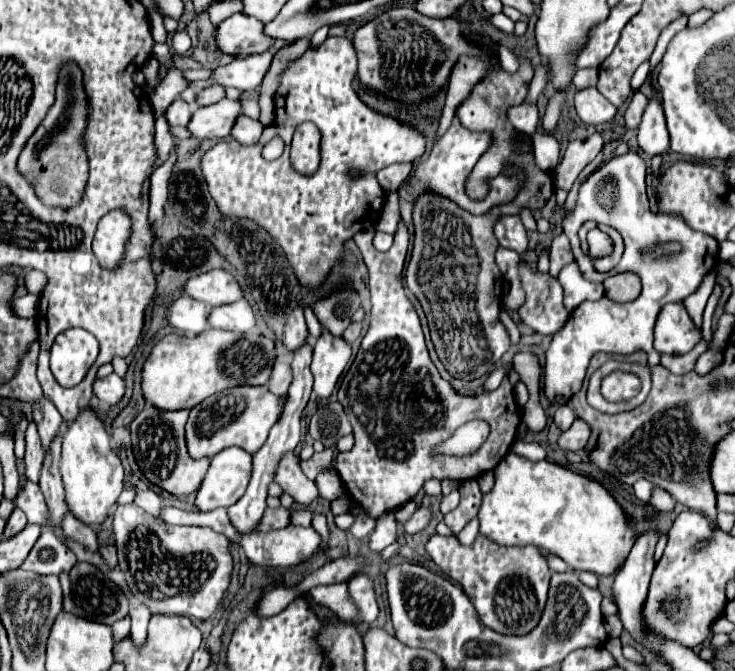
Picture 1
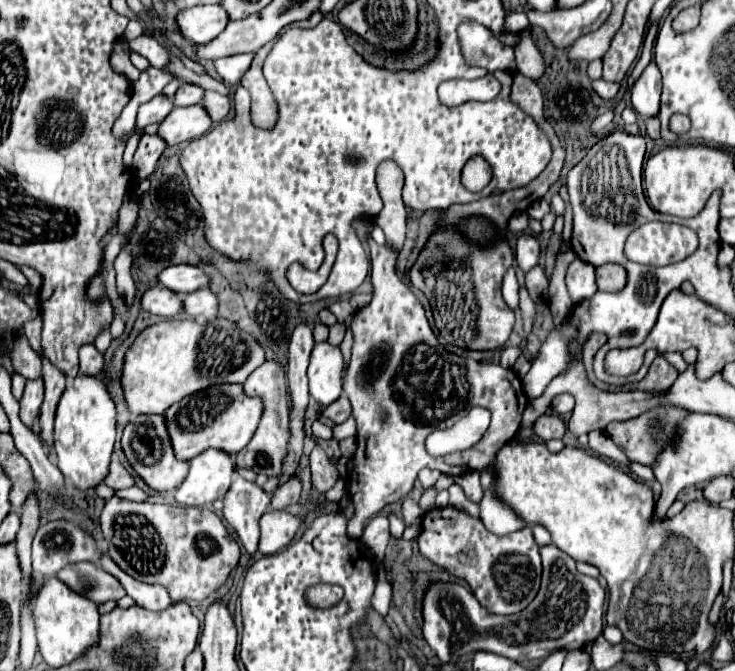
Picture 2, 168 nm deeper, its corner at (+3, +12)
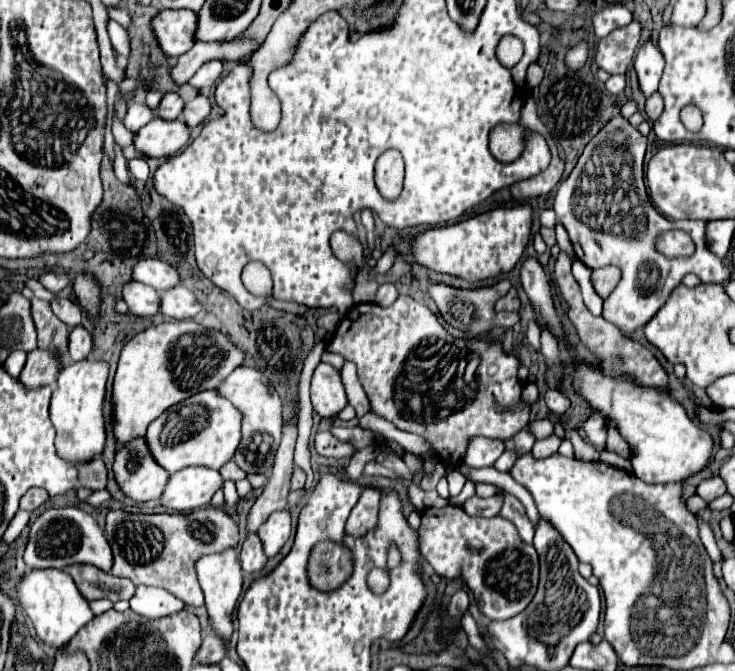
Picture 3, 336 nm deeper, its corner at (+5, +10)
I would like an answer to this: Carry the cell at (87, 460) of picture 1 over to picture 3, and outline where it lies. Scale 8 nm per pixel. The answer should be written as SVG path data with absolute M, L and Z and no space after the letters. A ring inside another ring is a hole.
M81 360L63 366L51 396L51 422L57 430L55 446L59 456L71 464L87 462L103 452L105 446L105 422L103 422L103 398L109 364L103 360Z

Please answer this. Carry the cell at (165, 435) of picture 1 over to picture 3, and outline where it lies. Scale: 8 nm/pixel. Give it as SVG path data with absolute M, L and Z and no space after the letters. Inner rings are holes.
M137 438L135 442L131 442L131 446L117 450L113 472L121 492L139 504L159 500L169 478L165 470L161 466L155 466L155 462L151 460L143 438Z

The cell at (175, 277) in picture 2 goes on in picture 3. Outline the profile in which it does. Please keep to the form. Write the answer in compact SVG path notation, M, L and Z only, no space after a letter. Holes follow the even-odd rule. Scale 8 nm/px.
M147 258L147 260L139 260L133 266L133 280L147 284L151 288L155 288L157 292L163 292L175 284L179 284L179 274L173 266L169 266L167 262L159 260L159 258Z

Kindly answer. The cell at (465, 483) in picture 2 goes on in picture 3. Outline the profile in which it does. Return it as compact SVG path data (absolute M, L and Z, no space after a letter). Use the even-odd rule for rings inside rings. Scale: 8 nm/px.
M473 496L469 498L465 504L463 504L463 510L469 514L469 516L481 516L481 518L491 518L495 514L499 514L503 506L503 496L491 496L491 498L479 498L479 496Z

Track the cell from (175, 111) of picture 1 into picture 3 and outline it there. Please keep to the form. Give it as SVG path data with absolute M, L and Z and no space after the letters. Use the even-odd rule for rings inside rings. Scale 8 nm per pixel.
M129 104L123 124L127 130L135 132L135 130L143 128L143 124L147 124L151 118L153 118L153 112L145 104Z

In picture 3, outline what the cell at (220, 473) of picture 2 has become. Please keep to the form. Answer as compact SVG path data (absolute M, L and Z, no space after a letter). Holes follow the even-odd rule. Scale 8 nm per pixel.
M187 468L169 476L161 496L161 506L175 512L191 512L211 502L215 490L223 486L223 478L217 470Z

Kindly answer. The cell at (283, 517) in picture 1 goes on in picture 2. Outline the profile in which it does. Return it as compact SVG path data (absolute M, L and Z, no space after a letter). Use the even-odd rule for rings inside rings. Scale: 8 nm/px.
M299 476L289 478L283 486L279 486L271 498L271 508L273 510L285 510L291 504L297 504L301 496L301 480Z

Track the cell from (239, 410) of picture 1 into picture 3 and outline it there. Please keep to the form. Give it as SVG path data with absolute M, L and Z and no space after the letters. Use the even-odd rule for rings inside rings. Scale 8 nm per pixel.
M215 390L199 392L179 406L171 406L167 414L161 414L147 430L145 442L153 456L153 460L165 468L169 474L179 472L187 466L205 466L219 470L225 462L229 462L239 446L241 438L241 414L227 402L219 398Z

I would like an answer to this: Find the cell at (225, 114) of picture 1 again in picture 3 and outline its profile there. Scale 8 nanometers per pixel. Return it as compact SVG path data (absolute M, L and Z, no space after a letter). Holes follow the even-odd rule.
M153 118L139 132L135 132L133 146L147 158L167 158L177 154L189 142L189 128L181 122L163 122Z

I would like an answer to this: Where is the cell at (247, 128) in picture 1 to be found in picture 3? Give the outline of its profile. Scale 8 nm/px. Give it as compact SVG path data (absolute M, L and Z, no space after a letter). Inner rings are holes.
M195 96L193 100L189 100L183 108L183 122L189 126L189 128L195 128L199 126L201 122L205 122L205 118L209 116L211 112L211 102L207 96Z

